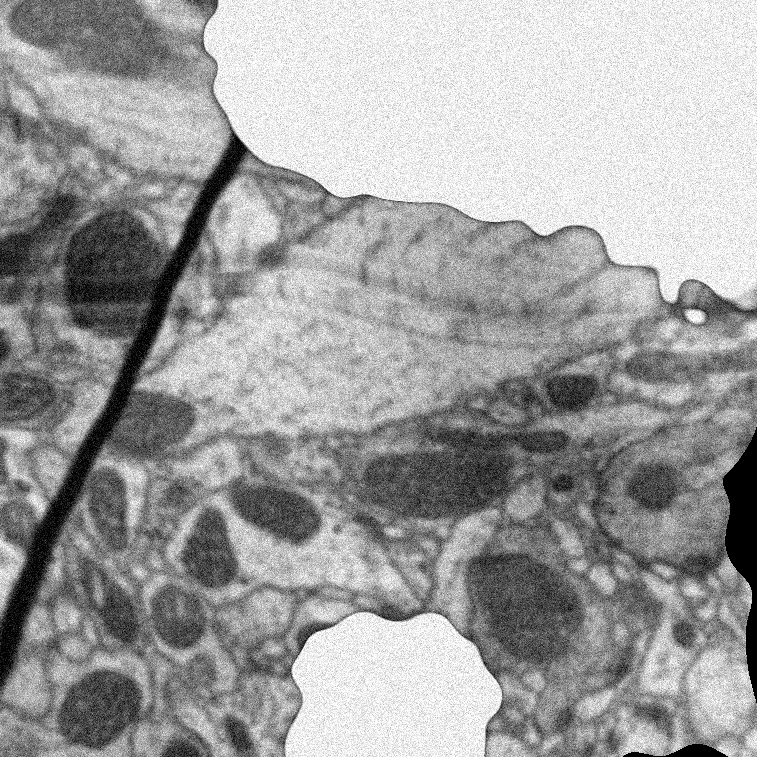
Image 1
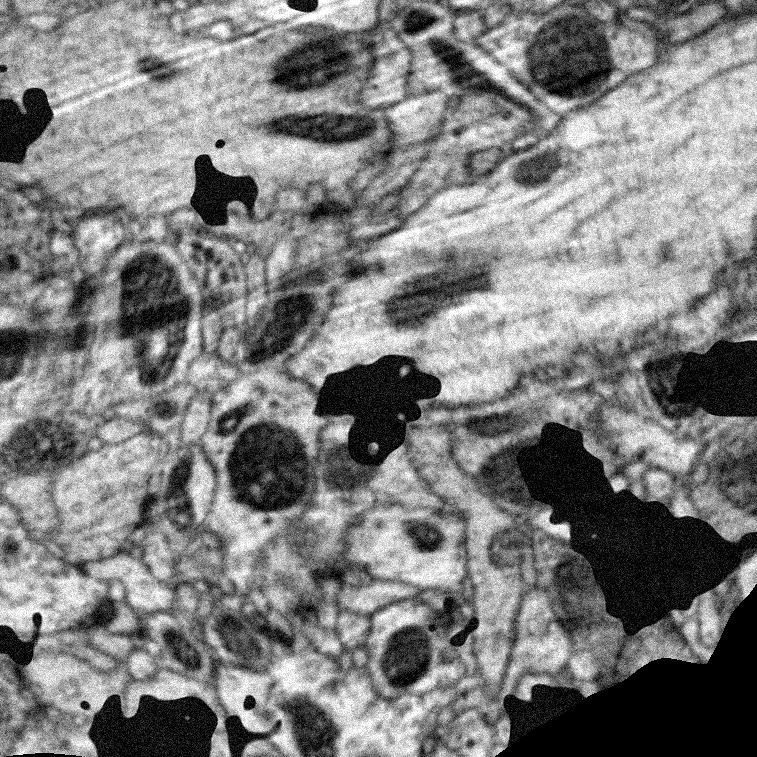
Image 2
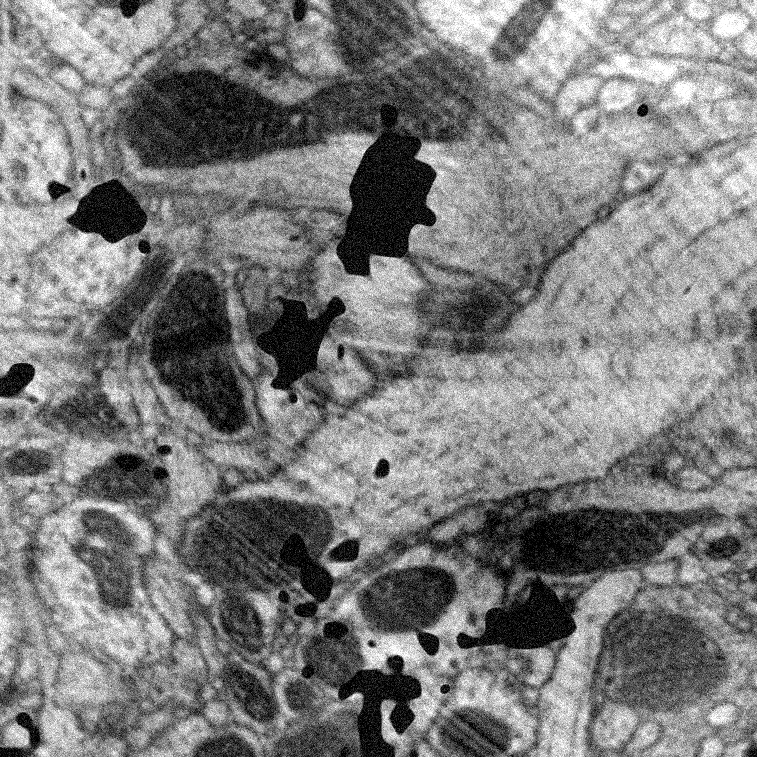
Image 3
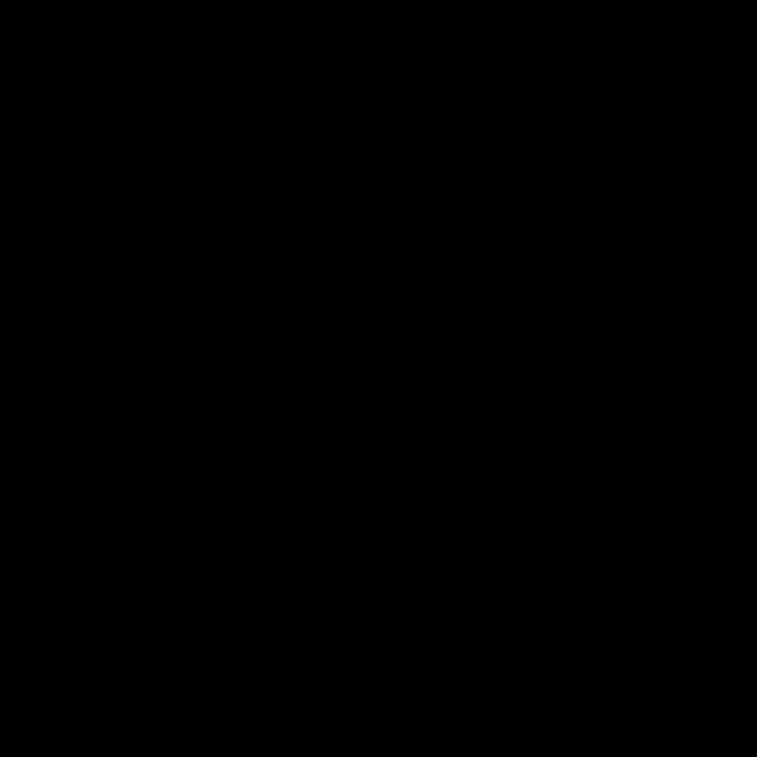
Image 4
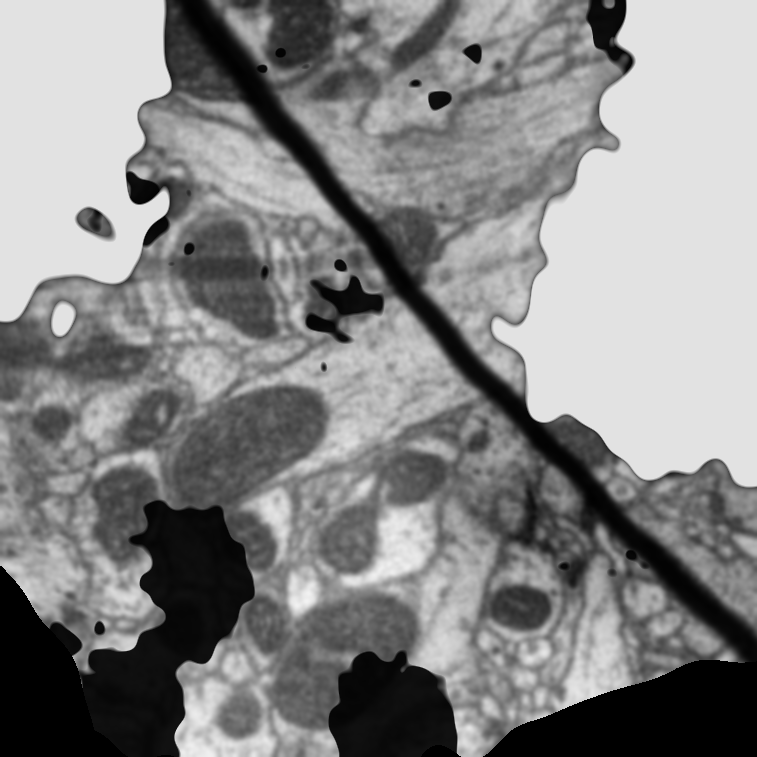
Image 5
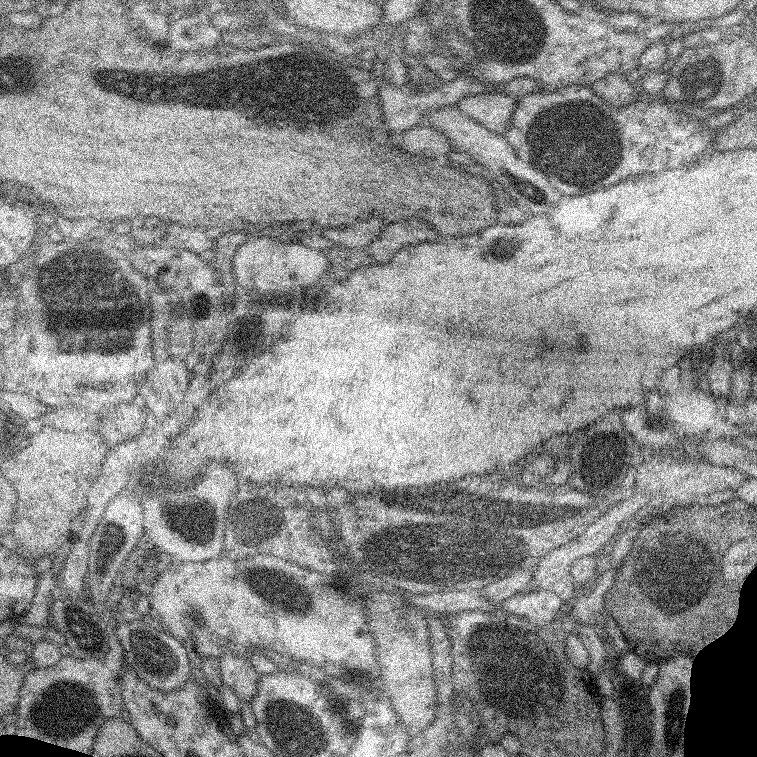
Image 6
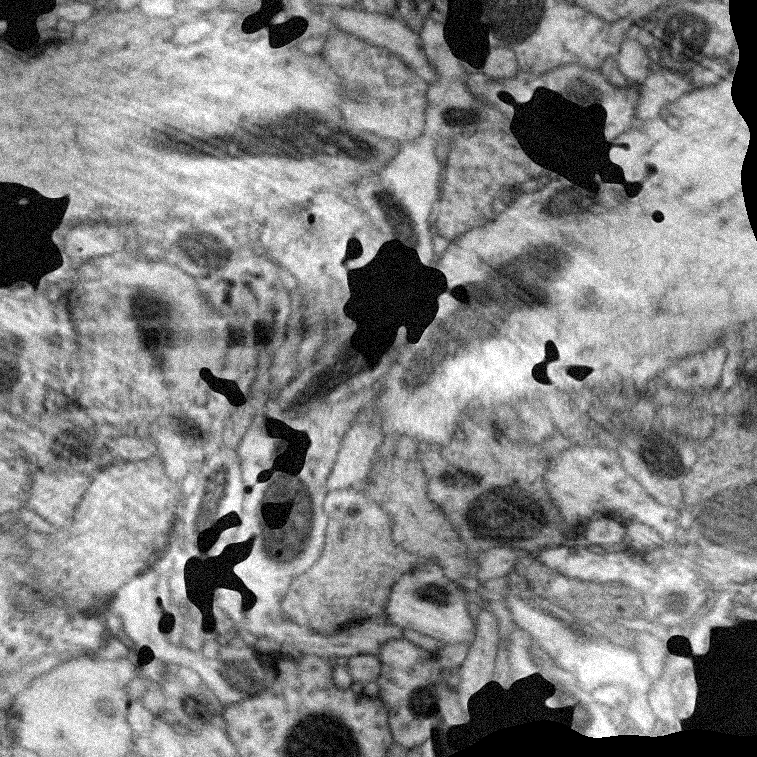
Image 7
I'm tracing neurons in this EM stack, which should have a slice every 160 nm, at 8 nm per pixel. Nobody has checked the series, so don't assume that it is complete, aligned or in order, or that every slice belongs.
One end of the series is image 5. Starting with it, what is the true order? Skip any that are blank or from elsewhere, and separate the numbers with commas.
5, 3, 1, 6, 2, 7

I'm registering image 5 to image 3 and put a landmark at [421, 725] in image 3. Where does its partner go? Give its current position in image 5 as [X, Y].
[463, 600]

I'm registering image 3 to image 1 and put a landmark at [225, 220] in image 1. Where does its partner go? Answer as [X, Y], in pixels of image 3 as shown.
[339, 283]

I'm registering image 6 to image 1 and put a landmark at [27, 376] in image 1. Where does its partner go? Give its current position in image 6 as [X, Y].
[1, 410]

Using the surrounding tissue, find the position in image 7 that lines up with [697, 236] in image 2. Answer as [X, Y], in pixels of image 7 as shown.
[712, 287]

